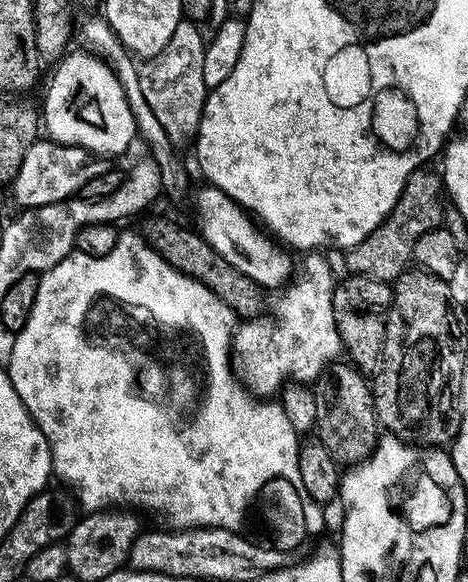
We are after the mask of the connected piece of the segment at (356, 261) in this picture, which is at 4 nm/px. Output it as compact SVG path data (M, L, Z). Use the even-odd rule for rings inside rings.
M423 166L410 175L402 191L402 197L384 218L384 222L380 222L380 226L376 226L376 230L372 230L372 234L368 234L364 242L345 253L346 264L350 267L351 273L394 282L406 267L411 267L414 247L416 242L420 242L421 236L428 234L428 230L443 227L442 177L437 171L429 172L428 169L429 167Z

